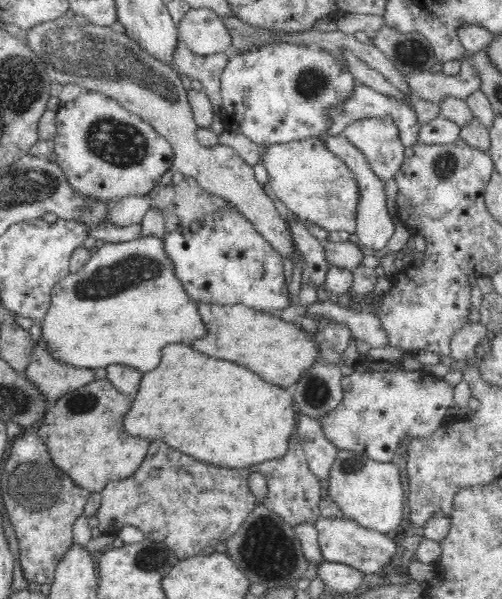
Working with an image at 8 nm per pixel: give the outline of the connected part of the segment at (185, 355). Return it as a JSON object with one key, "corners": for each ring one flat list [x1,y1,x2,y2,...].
{"corners":[[187,342,165,345,161,352,158,369,142,374,131,408,123,415,121,425,129,435,162,439,194,459,224,468,248,468,240,465,253,466,287,452,288,437,295,435,297,417,290,389,268,383,242,365,209,357]]}

